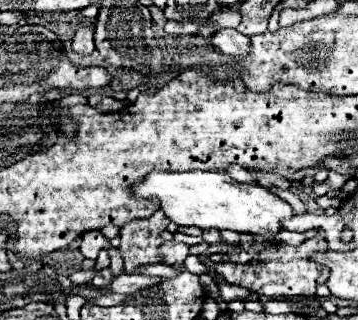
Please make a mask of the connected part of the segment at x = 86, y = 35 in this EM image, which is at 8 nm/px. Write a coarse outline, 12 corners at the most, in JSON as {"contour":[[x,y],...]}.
{"contour":[[81,26],[71,50],[89,56],[95,50],[93,28]]}

